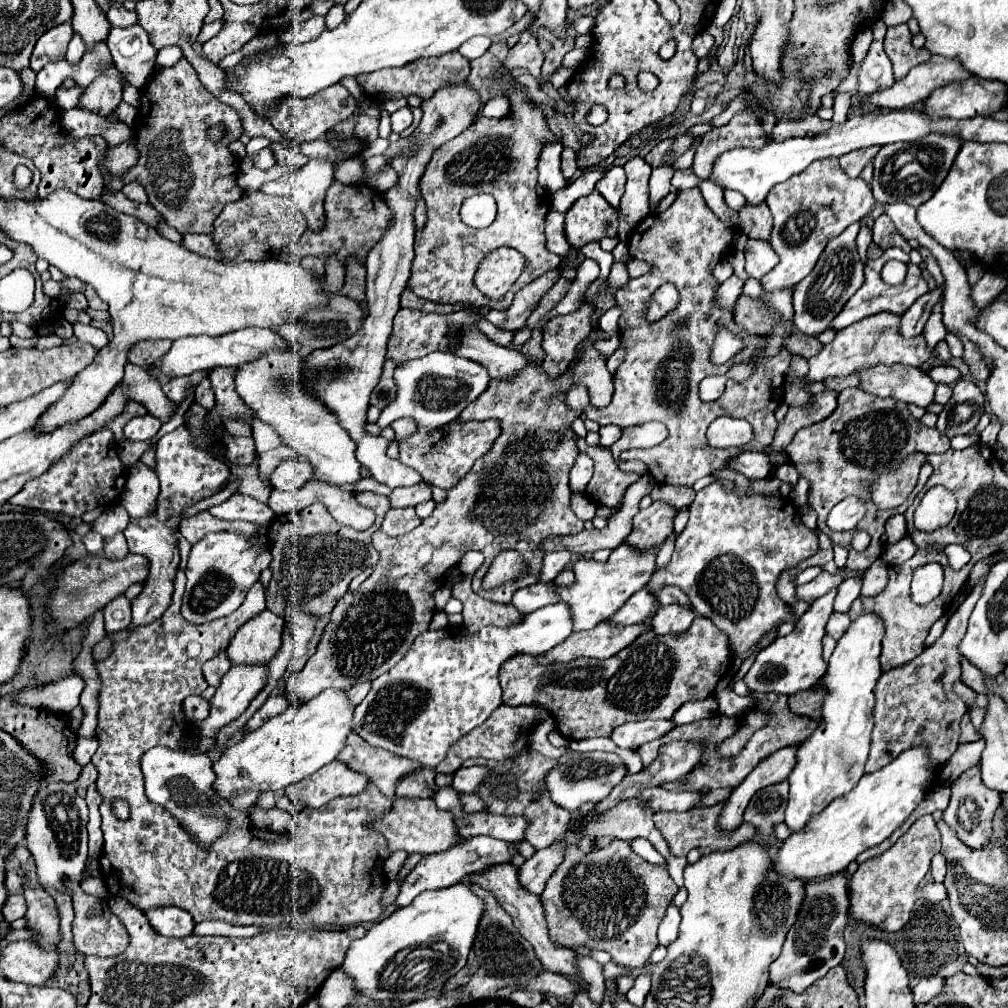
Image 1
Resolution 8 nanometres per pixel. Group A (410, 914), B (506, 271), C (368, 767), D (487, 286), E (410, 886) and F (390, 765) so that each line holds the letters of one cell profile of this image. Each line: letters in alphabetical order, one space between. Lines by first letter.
A
B D
C F
E

